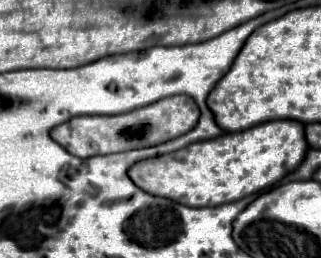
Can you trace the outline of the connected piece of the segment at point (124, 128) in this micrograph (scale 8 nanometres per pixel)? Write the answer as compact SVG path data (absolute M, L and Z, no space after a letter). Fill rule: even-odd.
M170 96L162 98L150 106L132 110L128 114L118 116L78 116L72 118L58 128L52 130L52 138L72 156L78 158L90 158L98 154L114 154L114 152L126 152L134 148L148 148L162 142L168 142L172 138L178 138L186 132L190 132L200 118L200 110L196 102L188 96Z

